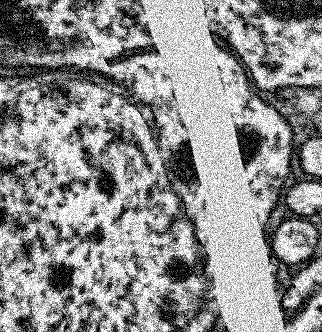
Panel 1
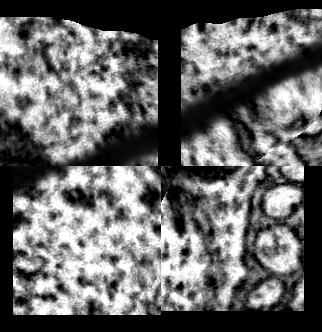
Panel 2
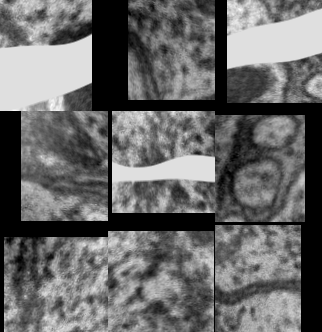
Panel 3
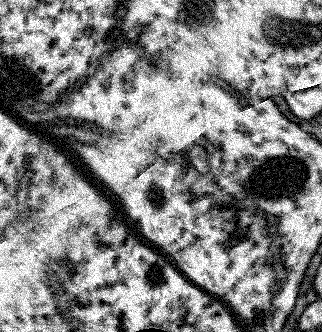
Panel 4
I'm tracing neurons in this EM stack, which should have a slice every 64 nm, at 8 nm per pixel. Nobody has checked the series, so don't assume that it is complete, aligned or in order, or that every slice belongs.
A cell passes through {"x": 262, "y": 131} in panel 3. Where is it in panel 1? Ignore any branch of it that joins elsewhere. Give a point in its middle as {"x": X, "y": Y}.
{"x": 303, "y": 199}

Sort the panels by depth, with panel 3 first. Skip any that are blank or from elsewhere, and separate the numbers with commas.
3, 2, 4, 1

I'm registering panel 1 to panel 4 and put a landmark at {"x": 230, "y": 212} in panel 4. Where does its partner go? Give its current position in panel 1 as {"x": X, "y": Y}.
{"x": 162, "y": 217}

